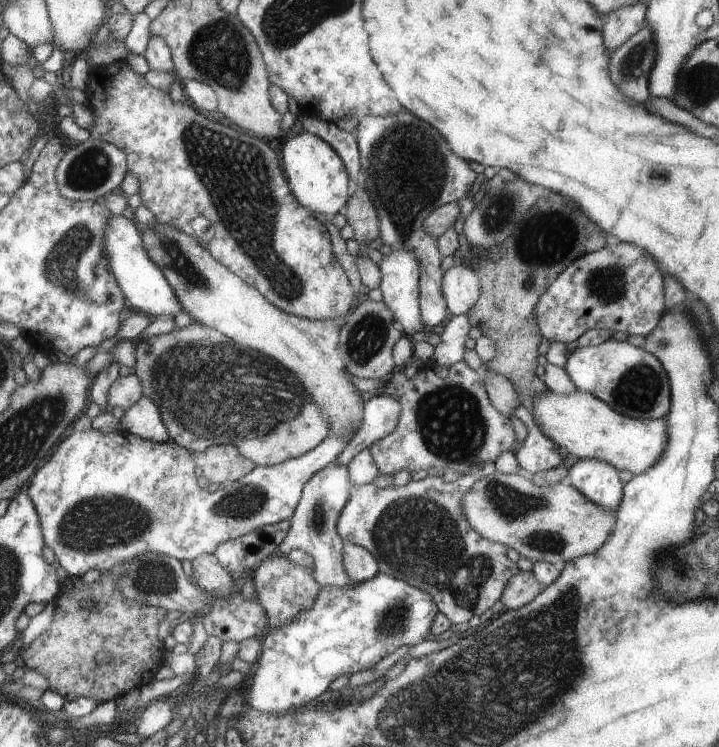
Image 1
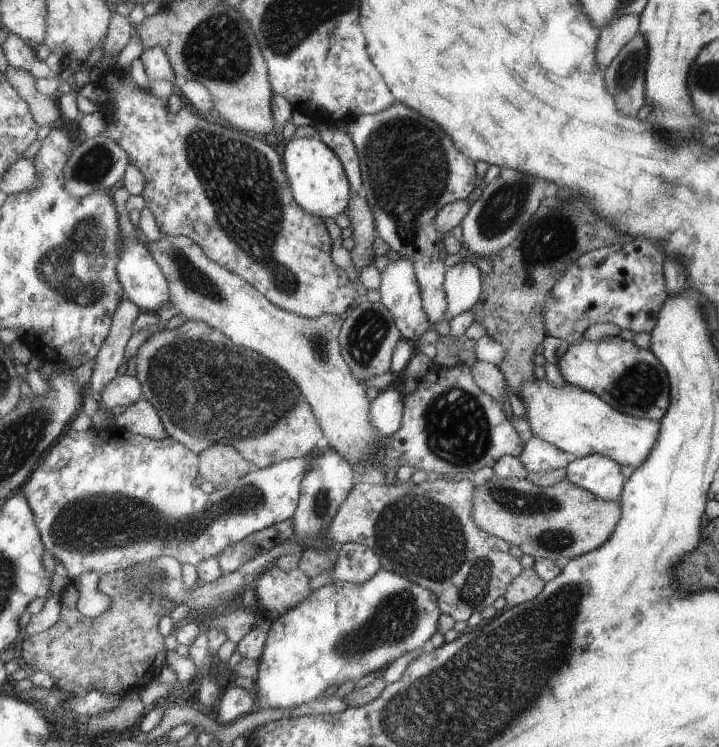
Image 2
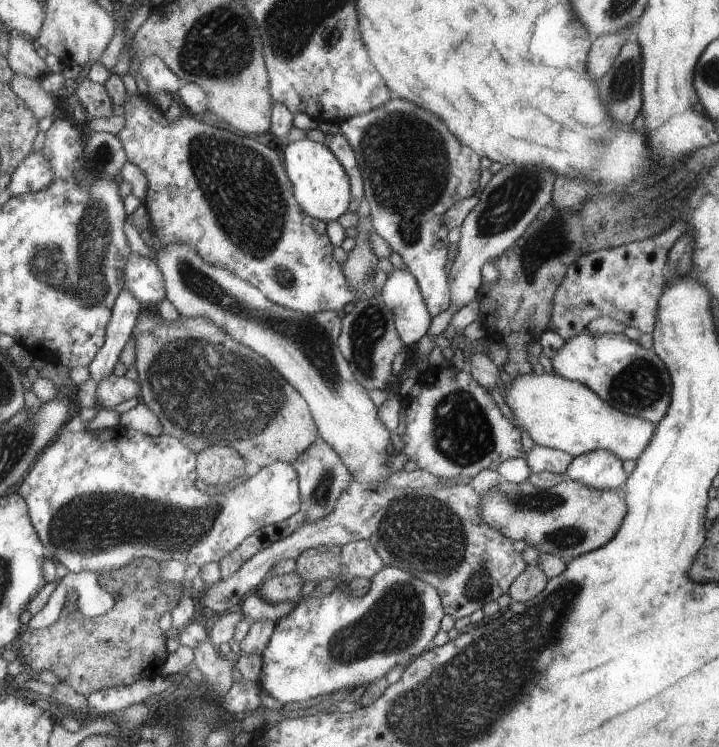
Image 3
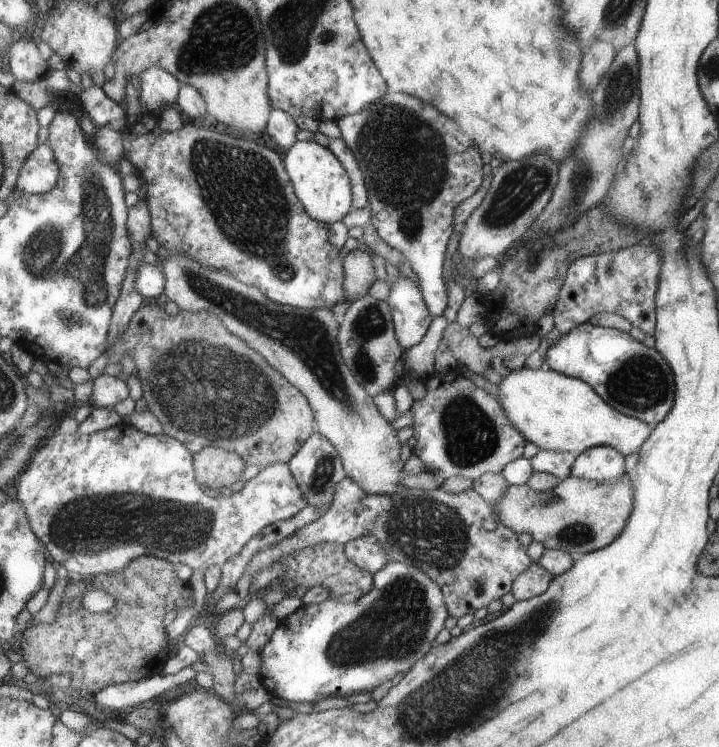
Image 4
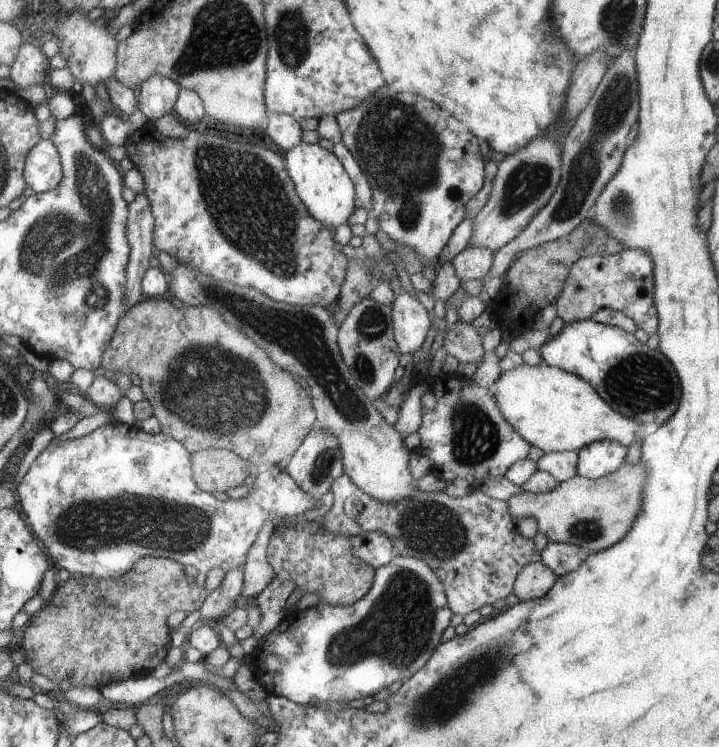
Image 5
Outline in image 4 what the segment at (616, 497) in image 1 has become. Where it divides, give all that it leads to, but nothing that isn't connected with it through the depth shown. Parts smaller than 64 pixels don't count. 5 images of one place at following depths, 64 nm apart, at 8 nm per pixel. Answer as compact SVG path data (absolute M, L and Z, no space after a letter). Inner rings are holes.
M597 446L589 452L583 452L573 466L573 476L581 480L613 482L627 476L625 454L613 446Z

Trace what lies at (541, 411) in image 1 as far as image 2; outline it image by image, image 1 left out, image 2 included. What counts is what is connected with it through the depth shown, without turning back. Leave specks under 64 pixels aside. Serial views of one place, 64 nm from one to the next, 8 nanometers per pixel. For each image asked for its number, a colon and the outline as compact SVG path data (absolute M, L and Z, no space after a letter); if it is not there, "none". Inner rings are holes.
2: M545 378L525 384L519 396L527 410L527 422L533 430L533 436L577 458L587 458L591 454L605 454L621 464L641 468L641 464L649 460L661 436L661 422L623 414L611 404L607 404L603 398L599 398L595 392L589 392L581 386L573 384L557 386Z

